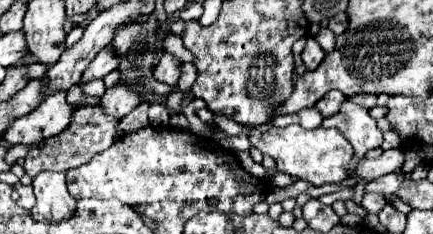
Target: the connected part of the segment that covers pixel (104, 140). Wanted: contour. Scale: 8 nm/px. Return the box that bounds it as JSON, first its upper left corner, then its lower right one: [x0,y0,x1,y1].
[24,105,118,177]

